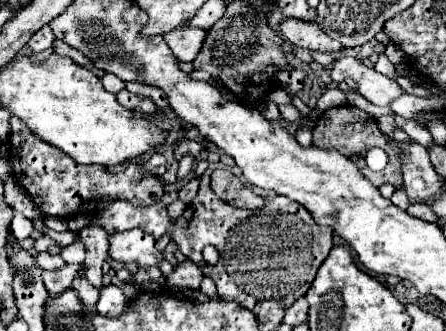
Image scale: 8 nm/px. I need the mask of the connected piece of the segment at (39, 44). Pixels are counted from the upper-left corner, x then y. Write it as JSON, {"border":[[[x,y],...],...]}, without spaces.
{"border":[[[44,26],[32,34],[32,38],[28,40],[28,46],[32,48],[32,52],[42,52],[42,50],[50,48],[52,42],[54,42],[54,34],[52,34],[50,26]]]}

